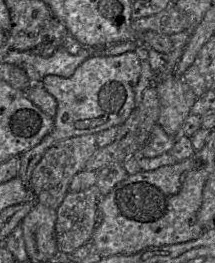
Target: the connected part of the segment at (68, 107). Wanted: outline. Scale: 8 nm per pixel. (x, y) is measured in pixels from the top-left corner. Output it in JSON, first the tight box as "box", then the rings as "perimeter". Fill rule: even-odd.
{"box":[17,51,141,188],"perimeter":[[[134,51],[119,55],[93,54],[87,57],[70,77],[47,75],[41,83],[56,99],[54,127],[33,148],[19,155],[17,176],[30,188],[30,177],[44,153],[57,142],[84,134],[96,134],[121,125],[133,112],[135,88],[141,74],[141,60]]]}

